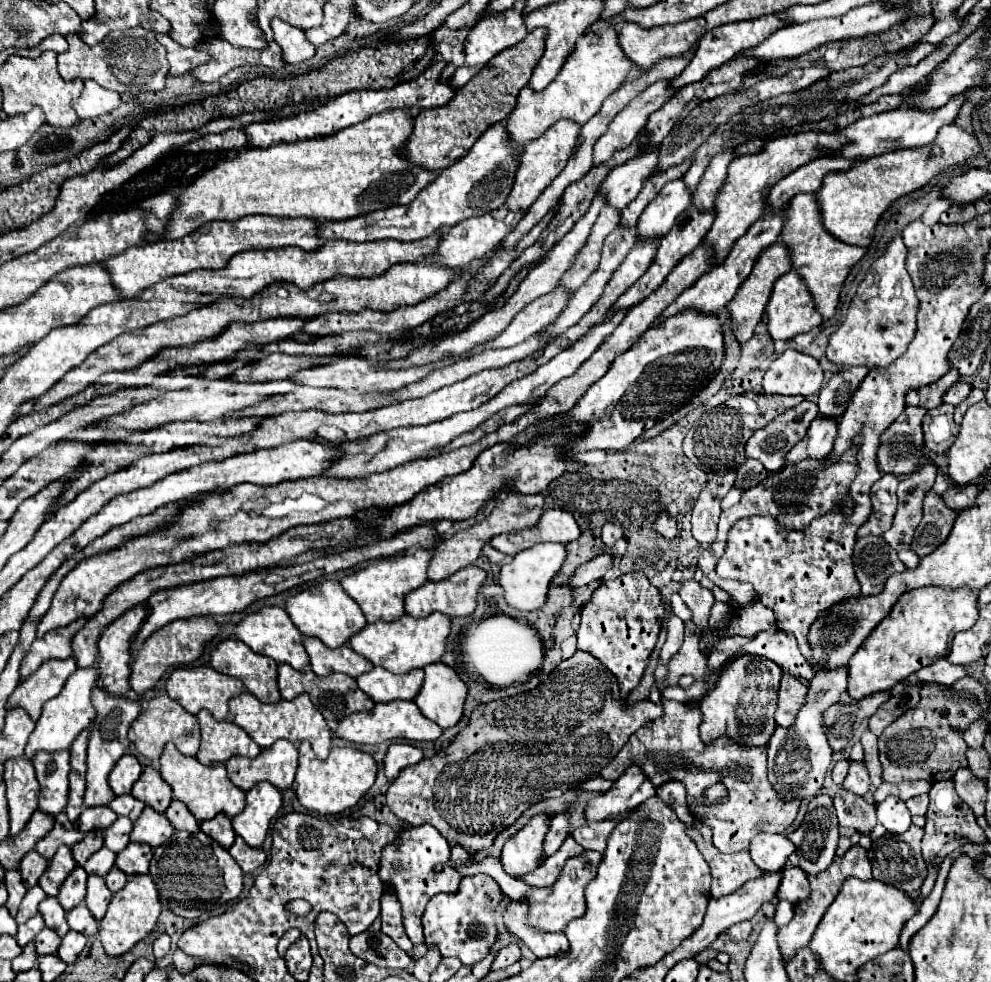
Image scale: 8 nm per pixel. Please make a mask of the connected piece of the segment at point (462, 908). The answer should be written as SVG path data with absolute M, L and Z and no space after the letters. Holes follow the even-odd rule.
M489 875L463 877L457 893L435 895L423 913L425 943L437 945L443 957L457 957L463 965L479 963L497 941L495 909L501 903L501 889ZM487 915L487 917L485 917Z

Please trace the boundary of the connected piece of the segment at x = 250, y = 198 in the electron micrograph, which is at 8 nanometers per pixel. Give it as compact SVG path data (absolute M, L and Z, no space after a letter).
M411 109L387 111L383 115L373 115L363 123L341 129L331 137L295 141L287 145L271 145L267 149L245 149L231 159L219 161L213 169L209 169L203 177L199 177L191 187L187 187L179 195L179 205L171 215L171 225L167 227L165 239L183 237L209 221L237 221L245 215L257 213L273 217L309 217L319 221L343 221L395 205L409 205L417 197L417 193L437 177L437 173L429 173L429 169L419 169L417 165L407 165L407 161L399 157L399 149L403 149L407 137L411 135L413 119L415 113Z

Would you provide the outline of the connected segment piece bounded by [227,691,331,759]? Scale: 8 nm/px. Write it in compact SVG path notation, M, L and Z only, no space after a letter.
M241 693L229 701L229 717L231 723L239 725L259 747L271 747L279 739L287 739L291 743L301 743L309 741L313 745L313 751L319 759L327 759L331 751L331 731L327 727L325 717L315 709L307 693L295 697L293 701L279 701L277 705L271 703L261 703L255 695L251 693Z

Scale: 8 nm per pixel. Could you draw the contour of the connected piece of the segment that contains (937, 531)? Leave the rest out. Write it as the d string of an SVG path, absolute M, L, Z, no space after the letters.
M931 489L925 497L923 521L919 523L919 529L915 529L911 549L919 557L925 557L931 551L935 551L949 537L955 517L957 513L953 509L947 509L943 497Z

